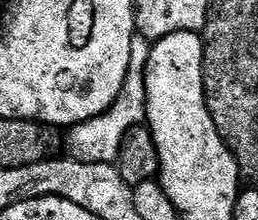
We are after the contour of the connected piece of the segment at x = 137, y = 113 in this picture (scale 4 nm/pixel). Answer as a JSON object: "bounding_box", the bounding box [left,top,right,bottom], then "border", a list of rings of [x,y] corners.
{"bounding_box":[65,36,152,164],"border":[[[136,36],[131,45],[131,55],[129,56],[129,68],[127,69],[127,79],[123,85],[123,90],[117,96],[117,100],[101,116],[93,120],[85,120],[81,124],[70,127],[68,136],[65,138],[65,146],[69,149],[70,157],[76,162],[88,162],[89,164],[105,164],[106,162],[115,164],[119,161],[121,144],[125,136],[134,126],[141,126],[147,120],[147,89],[145,88],[145,72],[149,64],[152,43],[148,39]]]}

